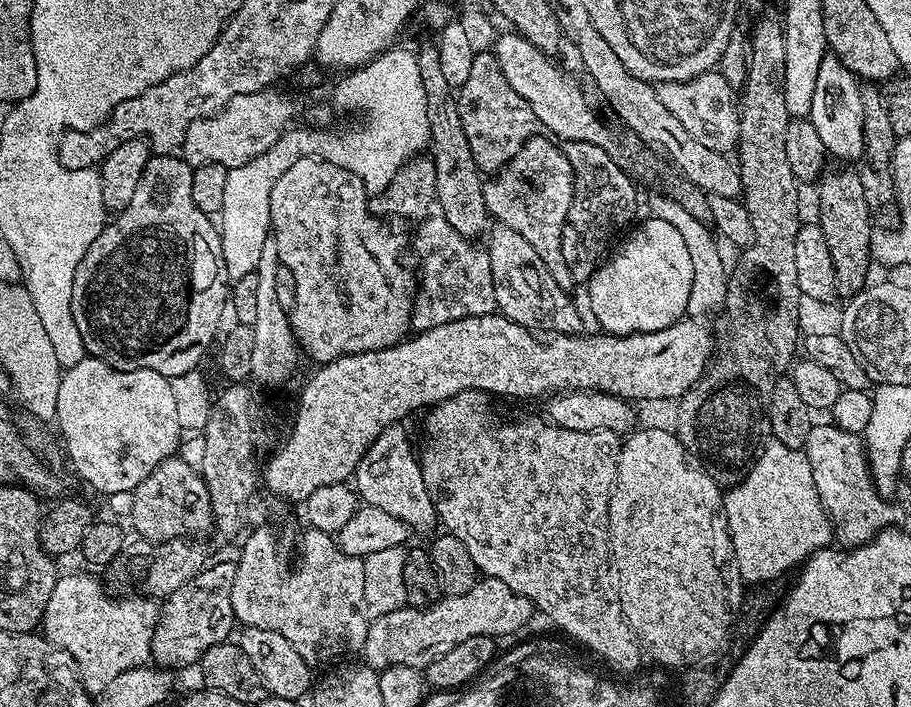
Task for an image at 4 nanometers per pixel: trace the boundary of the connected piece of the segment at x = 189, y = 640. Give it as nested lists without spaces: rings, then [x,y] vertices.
[[[209,563],[186,586],[178,586],[162,604],[160,617],[152,639],[152,660],[165,670],[177,670],[187,664],[199,665],[202,654],[210,646],[218,646],[229,639],[232,624],[237,623],[230,594],[234,586],[237,565]]]

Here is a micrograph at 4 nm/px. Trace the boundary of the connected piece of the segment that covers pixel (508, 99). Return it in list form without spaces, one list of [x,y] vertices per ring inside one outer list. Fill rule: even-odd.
[[[477,51],[474,63],[470,65],[470,74],[466,82],[462,82],[456,101],[458,114],[462,114],[462,130],[466,130],[466,142],[470,142],[470,154],[474,154],[474,162],[480,167],[481,173],[500,172],[537,131],[534,110],[530,110],[526,98],[522,98],[522,94],[518,94],[514,86],[510,86],[510,82],[506,80],[506,74],[502,74],[502,66],[498,66],[495,51]]]

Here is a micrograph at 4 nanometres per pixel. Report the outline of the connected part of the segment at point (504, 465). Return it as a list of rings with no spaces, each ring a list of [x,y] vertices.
[[[466,390],[446,398],[427,413],[424,420],[424,432],[428,435],[428,445],[422,448],[422,467],[424,481],[436,502],[436,515],[441,525],[445,524],[447,535],[458,538],[466,546],[470,558],[474,558],[477,573],[485,577],[493,576],[506,586],[510,586],[517,595],[525,596],[556,628],[561,628],[568,636],[573,636],[584,648],[589,648],[600,660],[605,660],[616,672],[635,673],[640,667],[642,645],[634,634],[632,624],[626,622],[626,614],[620,601],[620,592],[616,589],[616,574],[612,567],[612,544],[608,541],[608,507],[612,497],[612,487],[616,485],[618,458],[620,457],[621,437],[610,430],[579,432],[566,430],[547,419],[541,420],[500,420],[496,413],[493,397],[486,392]]]

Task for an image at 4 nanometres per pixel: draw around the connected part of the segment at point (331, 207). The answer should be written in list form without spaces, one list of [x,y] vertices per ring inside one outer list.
[[[316,156],[298,158],[298,162],[294,162],[294,166],[290,166],[290,170],[286,170],[286,174],[282,174],[282,178],[278,178],[278,182],[274,182],[274,190],[270,190],[270,214],[268,215],[270,236],[271,239],[276,241],[281,265],[289,267],[291,273],[294,274],[294,304],[290,309],[292,333],[296,335],[299,351],[303,355],[305,352],[310,359],[316,360],[317,365],[329,364],[340,356],[349,356],[359,352],[373,352],[374,350],[394,346],[409,335],[410,329],[408,327],[414,324],[414,301],[418,291],[417,277],[413,273],[411,276],[404,269],[404,264],[400,261],[399,238],[394,233],[387,232],[380,225],[378,217],[372,216],[371,210],[368,209],[368,199],[370,199],[370,193],[358,178],[358,174],[350,174],[350,170],[342,170],[342,166],[334,166]]]

